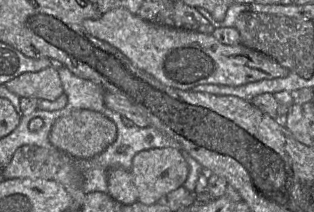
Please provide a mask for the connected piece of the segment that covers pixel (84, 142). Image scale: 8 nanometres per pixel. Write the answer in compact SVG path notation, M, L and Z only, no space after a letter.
M79 109L53 124L49 140L73 158L92 158L102 153L117 137L115 123L101 113Z

